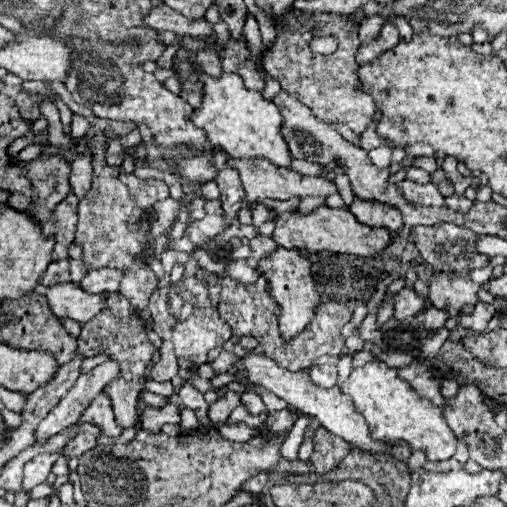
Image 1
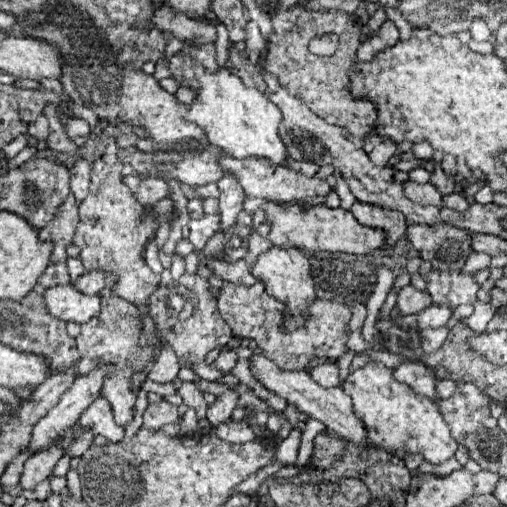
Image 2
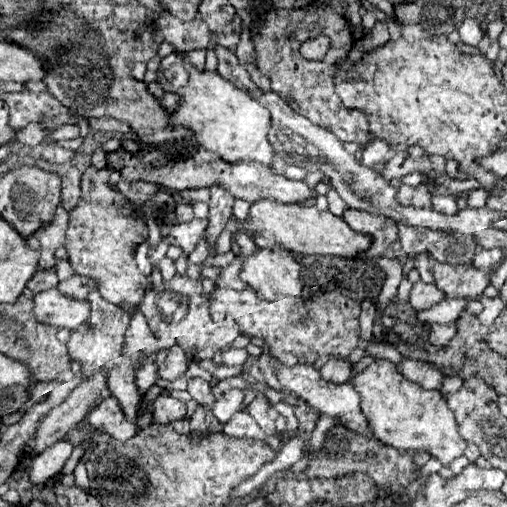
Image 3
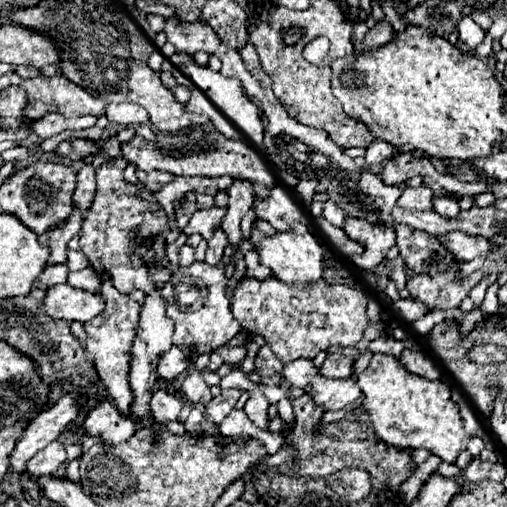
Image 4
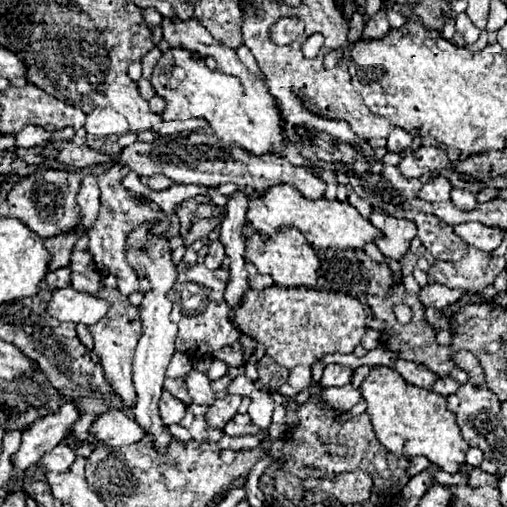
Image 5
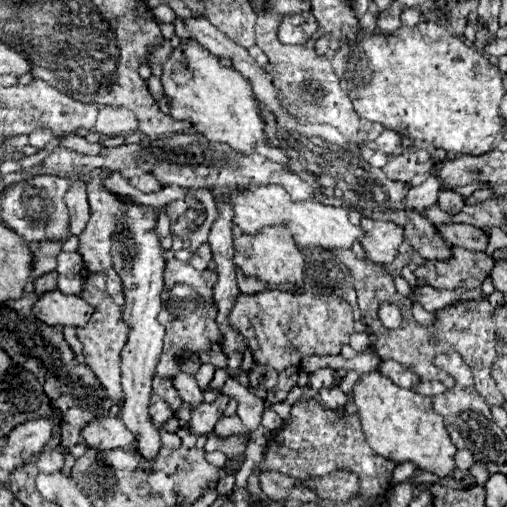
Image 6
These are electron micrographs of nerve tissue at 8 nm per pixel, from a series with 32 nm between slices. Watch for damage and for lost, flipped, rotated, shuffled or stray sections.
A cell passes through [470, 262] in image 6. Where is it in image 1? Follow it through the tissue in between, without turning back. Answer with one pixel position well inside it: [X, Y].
[451, 295]

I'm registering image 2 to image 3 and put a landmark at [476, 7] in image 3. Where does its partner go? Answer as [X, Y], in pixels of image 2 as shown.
[485, 3]

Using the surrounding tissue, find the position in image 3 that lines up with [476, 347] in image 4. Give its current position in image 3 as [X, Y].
[499, 332]

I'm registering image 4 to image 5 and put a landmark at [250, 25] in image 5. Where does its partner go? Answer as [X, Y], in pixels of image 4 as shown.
[256, 27]

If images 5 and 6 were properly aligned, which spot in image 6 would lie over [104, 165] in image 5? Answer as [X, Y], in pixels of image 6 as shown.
[93, 167]

